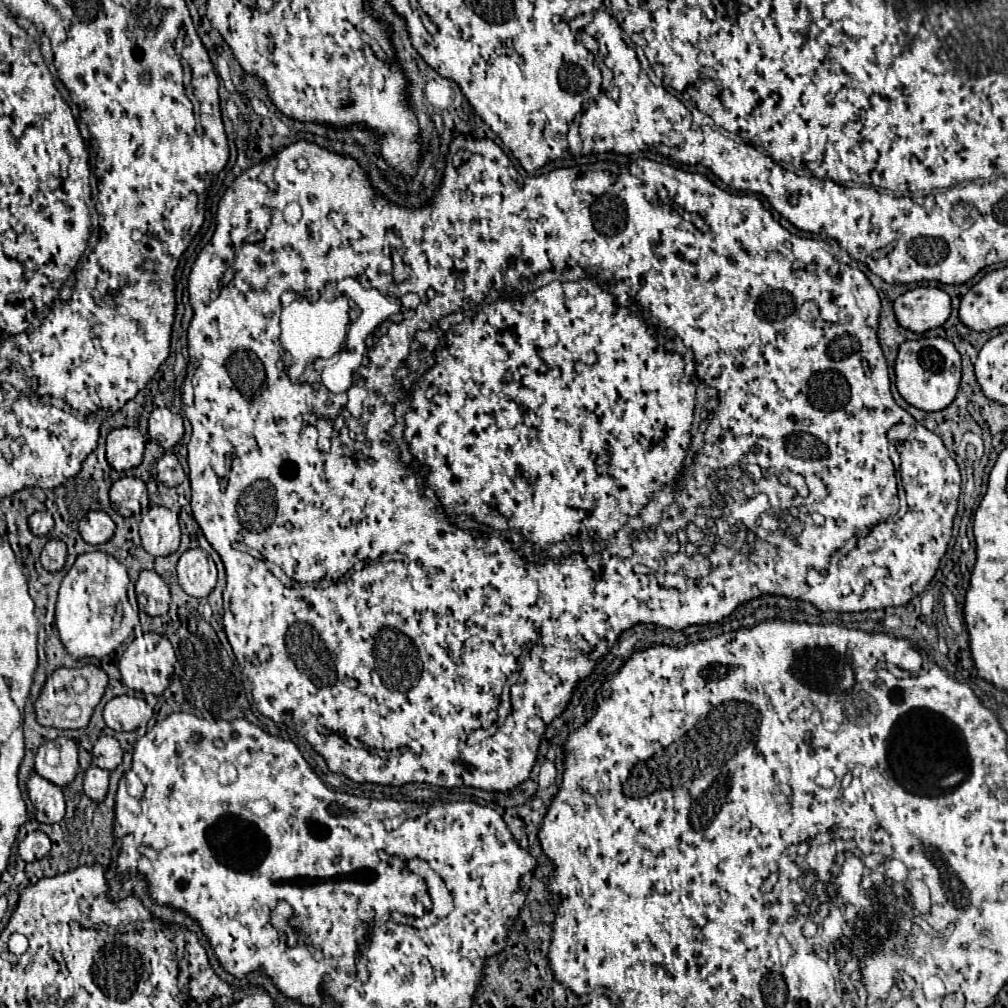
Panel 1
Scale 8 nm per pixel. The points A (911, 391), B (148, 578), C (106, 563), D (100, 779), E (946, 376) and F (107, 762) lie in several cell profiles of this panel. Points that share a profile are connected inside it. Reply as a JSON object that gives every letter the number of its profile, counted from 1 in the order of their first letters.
{"A":1,"B":2,"C":3,"D":4,"E":1,"F":5}

